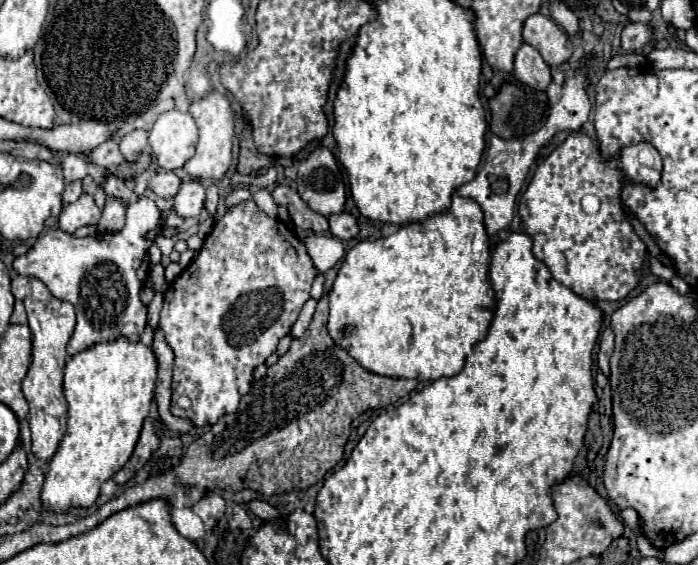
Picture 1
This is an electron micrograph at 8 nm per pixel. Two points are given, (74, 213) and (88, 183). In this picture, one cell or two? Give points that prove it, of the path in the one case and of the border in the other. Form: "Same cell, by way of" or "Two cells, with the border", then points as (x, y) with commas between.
Two cells, with the border (85, 193), (93, 195), (94, 199), (96, 200), (96, 203), (100, 206), (100, 209), (102, 210)

